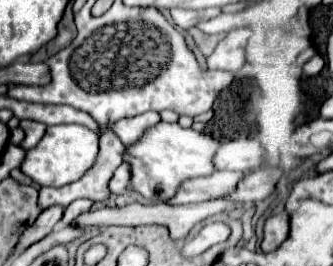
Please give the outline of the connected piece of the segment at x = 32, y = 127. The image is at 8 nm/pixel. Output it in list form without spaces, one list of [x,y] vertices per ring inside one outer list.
[[[27,119],[21,121],[21,127],[25,131],[25,141],[21,143],[23,149],[33,149],[43,139],[43,135],[47,131],[47,125],[43,125],[39,121],[27,121]]]

